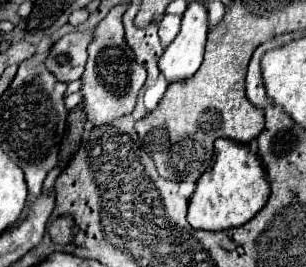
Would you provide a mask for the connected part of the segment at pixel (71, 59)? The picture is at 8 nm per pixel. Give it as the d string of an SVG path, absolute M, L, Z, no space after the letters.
M91 31L69 33L53 43L45 67L55 75L55 79L69 83L81 77L87 61L87 45L93 39Z

